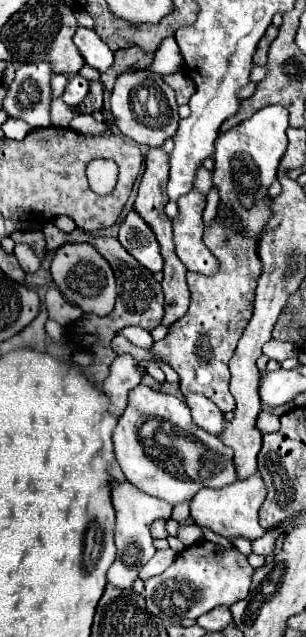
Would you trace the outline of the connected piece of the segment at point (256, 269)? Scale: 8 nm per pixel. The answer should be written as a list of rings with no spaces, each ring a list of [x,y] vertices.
[[[217,212],[217,218],[205,230],[203,236],[205,246],[219,260],[219,272],[215,276],[187,272],[187,286],[191,290],[189,312],[181,320],[171,324],[169,336],[159,342],[153,342],[151,350],[135,346],[121,334],[113,338],[113,350],[117,354],[133,354],[137,362],[147,362],[153,360],[153,356],[157,356],[161,362],[167,362],[179,374],[183,394],[203,394],[209,400],[213,400],[223,412],[233,412],[235,400],[229,392],[229,360],[251,316],[257,276],[261,274],[261,260],[257,256],[255,240],[249,240],[239,232],[229,232],[229,228],[225,228],[225,224],[219,222],[221,212]]]

